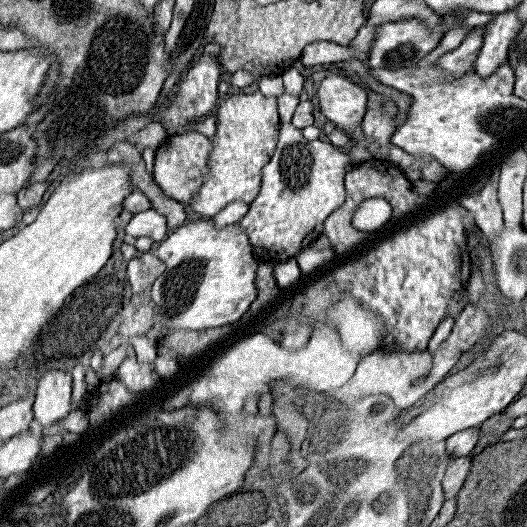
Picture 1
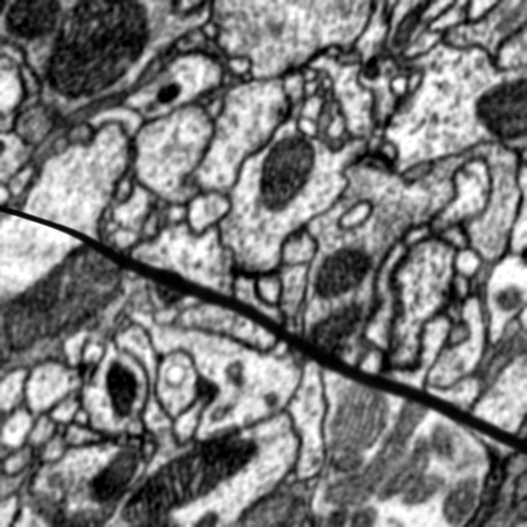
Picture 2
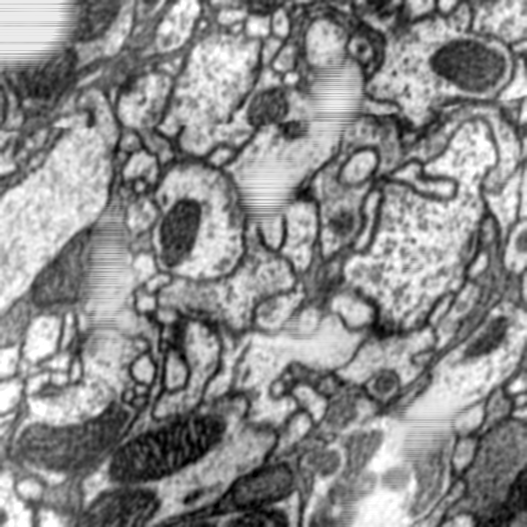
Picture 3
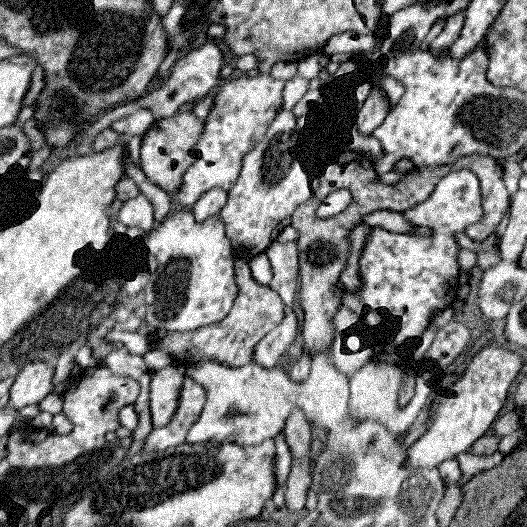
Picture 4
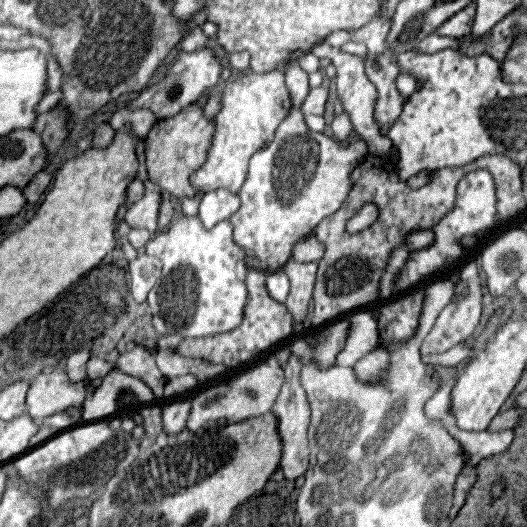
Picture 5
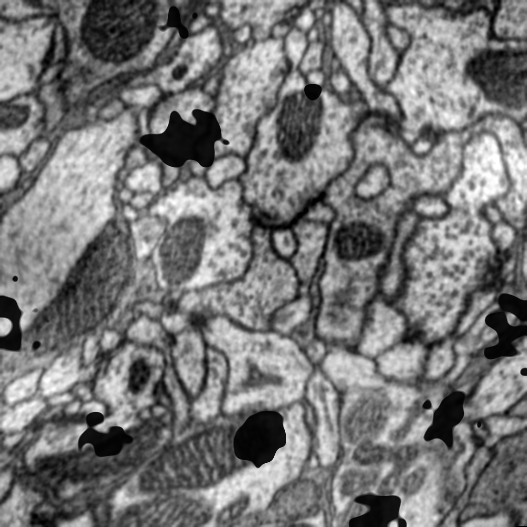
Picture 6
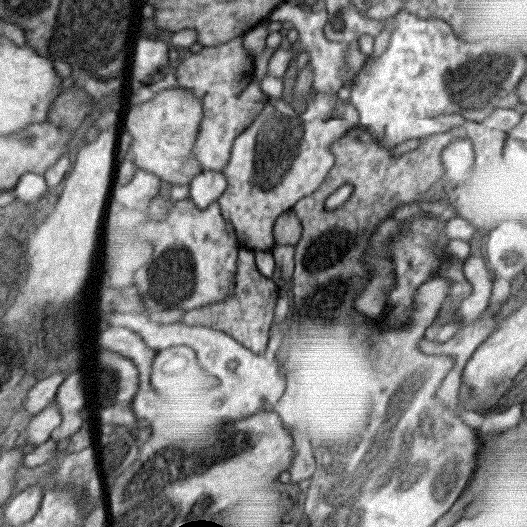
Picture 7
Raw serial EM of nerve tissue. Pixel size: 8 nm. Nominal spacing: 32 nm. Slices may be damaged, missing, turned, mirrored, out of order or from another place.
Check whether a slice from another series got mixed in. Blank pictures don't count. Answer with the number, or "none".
none

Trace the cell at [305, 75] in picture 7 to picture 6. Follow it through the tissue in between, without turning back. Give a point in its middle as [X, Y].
[341, 83]

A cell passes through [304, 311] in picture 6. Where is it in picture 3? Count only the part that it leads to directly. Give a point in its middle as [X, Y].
[271, 315]

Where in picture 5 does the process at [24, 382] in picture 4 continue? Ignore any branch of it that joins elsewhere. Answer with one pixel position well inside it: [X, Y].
[51, 393]

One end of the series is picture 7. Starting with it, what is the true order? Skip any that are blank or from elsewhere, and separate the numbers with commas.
7, 2, 5, 6, 4, 1, 3

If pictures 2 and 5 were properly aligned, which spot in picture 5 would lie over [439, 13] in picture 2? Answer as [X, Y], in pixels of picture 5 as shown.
[445, 19]

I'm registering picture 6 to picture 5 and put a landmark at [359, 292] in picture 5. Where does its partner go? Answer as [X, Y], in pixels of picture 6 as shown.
[373, 259]

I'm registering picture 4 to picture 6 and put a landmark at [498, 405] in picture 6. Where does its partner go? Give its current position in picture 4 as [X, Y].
[463, 441]

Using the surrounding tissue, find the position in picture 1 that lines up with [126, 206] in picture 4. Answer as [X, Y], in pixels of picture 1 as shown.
[137, 218]

